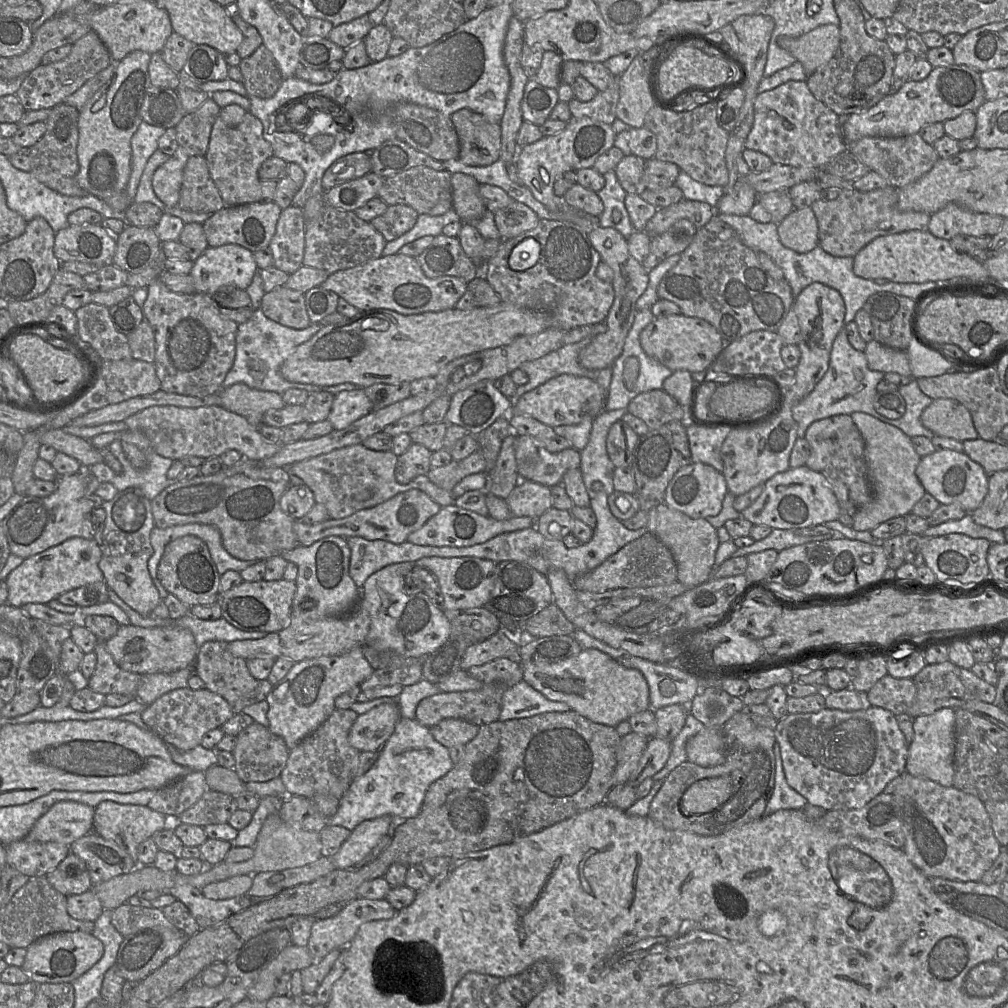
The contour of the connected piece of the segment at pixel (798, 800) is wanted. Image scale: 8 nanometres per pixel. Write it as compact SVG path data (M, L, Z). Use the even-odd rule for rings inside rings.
M777 741L773 746L773 751L775 755L774 791L767 803L763 817L769 816L781 809L802 809L808 803L805 797L788 784L783 769L780 747Z

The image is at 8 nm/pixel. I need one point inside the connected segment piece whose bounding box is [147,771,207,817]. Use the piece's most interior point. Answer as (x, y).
(173, 799)

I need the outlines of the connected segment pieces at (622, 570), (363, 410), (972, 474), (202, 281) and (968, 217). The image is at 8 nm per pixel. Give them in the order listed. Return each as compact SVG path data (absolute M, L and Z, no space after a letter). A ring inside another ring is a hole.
M652 533L627 543L595 569L573 581L576 591L604 592L615 588L647 588L678 581L677 565L671 551Z
M363 388L341 391L335 395L327 420L334 430L341 430L372 411L372 402Z
M949 449L935 450L921 458L916 476L924 487L940 504L957 504L971 513L983 502L988 492L988 477L983 467L971 460L964 452Z
M226 244L219 247L209 247L193 263L190 276L194 280L196 293L213 295L223 286L233 286L246 290L259 271L254 260L254 253L237 244Z
M956 203L931 214L928 231L937 238L950 240L956 235L991 236L999 232L1004 218L967 210Z

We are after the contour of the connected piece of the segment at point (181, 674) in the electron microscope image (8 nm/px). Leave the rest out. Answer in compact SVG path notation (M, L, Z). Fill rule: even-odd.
M189 666L170 673L143 674L135 697L148 706L172 690L188 687L188 679L193 673L194 667Z

